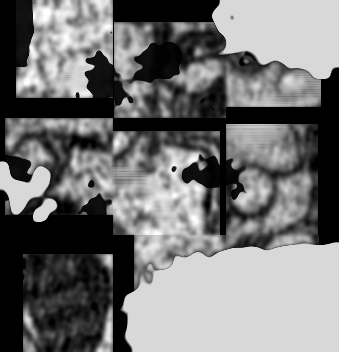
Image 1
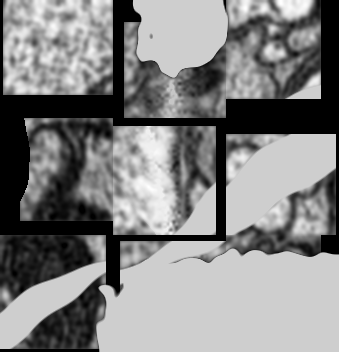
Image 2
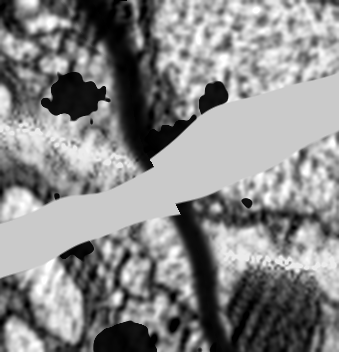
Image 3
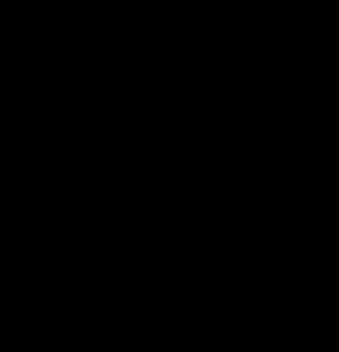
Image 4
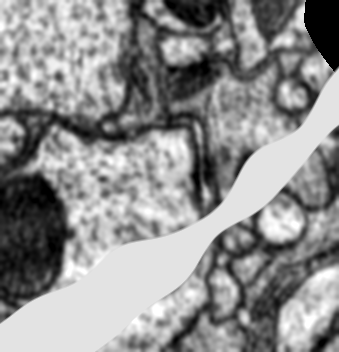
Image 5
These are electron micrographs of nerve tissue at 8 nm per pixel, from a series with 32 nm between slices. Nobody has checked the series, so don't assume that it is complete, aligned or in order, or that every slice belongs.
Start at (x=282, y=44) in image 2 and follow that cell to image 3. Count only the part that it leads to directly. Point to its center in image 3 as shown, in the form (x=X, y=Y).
(x=53, y=64)

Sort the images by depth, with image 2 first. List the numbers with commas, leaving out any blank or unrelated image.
2, 1, 5, 3

